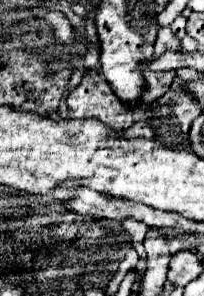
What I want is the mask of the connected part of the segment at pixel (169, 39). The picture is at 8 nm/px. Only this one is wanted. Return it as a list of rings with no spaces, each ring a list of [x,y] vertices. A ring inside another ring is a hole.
[[[161,27],[159,29],[159,35],[157,35],[157,41],[155,41],[155,57],[159,57],[163,51],[167,49],[177,49],[181,47],[181,41],[173,35],[173,31],[169,27]]]

